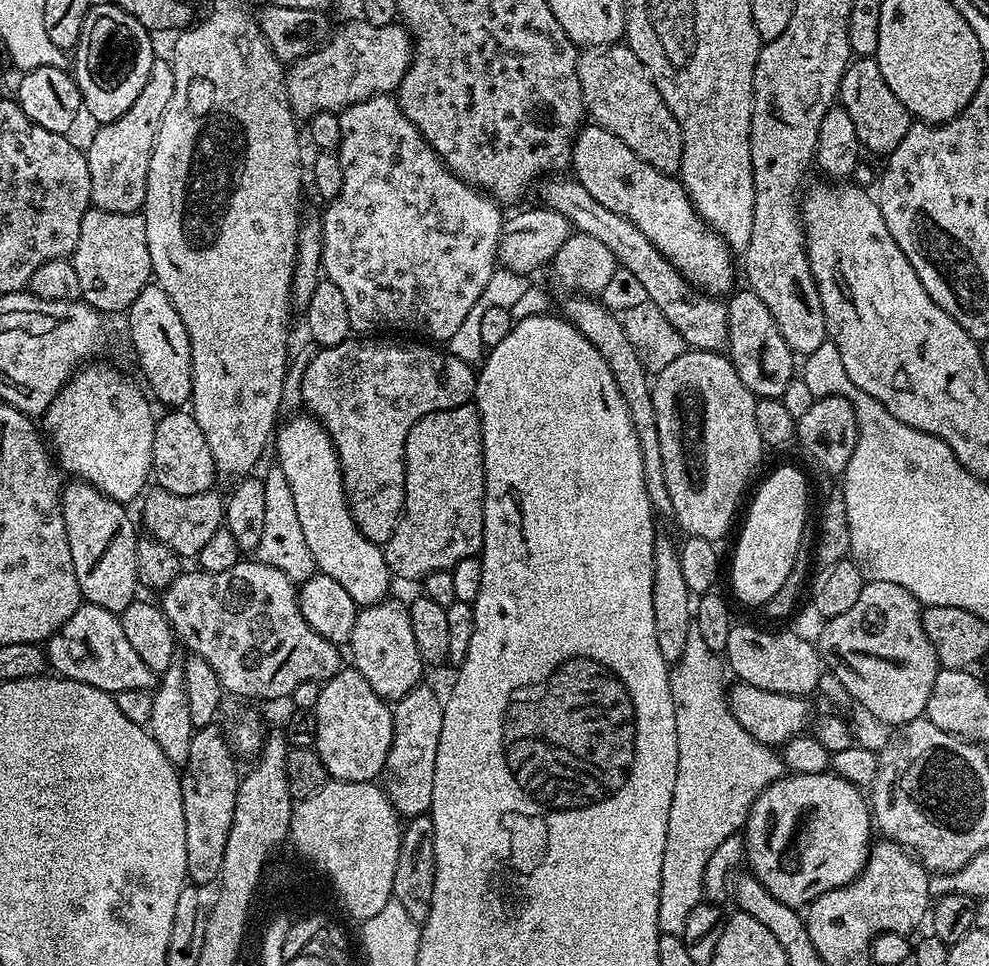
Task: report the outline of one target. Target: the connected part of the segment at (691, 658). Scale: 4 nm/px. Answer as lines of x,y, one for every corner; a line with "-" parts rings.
693,630
686,634
686,650
682,650
682,658
671,669
668,678
672,687
674,718
676,719
676,729
678,730
678,774
674,778
674,794
670,802
670,814
668,815
668,825
666,826
666,854
662,858
662,886
660,887
660,897
658,898
658,922
660,923
661,933
670,936
680,936
683,933
686,926
686,918
690,918
690,910
694,910
694,906
698,906
705,899
704,875
706,874
706,866
713,863
714,857
719,853
722,842
726,842
726,838
737,835
743,829
749,814
752,812
752,803
758,798
758,794
762,794
762,790
766,790
766,786
770,786
773,782
779,780
786,772
783,755
775,747
758,742
750,734
746,734
746,730
742,730
742,726
738,726
738,718
734,718
734,714
728,708
723,671
725,672
725,669
722,667
721,657
708,649
706,642
702,642
702,634
698,634

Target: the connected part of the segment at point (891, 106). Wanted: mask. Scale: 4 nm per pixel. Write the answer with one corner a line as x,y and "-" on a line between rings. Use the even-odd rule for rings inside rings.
856,58
844,71
840,83
839,103
850,114
854,122
854,130
858,130
858,138
865,149
887,154
895,150
898,142
906,138
908,128
914,122
911,112
894,98
894,90
886,86
886,78
882,78
882,70
878,70
875,59

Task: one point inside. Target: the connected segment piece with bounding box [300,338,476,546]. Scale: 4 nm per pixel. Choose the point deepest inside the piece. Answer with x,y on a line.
367,395

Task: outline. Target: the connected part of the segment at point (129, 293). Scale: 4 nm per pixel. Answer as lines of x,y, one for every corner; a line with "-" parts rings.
89,208
82,218
78,246
70,259
78,273
80,299
101,314
127,313
134,298
138,298
153,279
150,246
146,246
146,222
140,212

